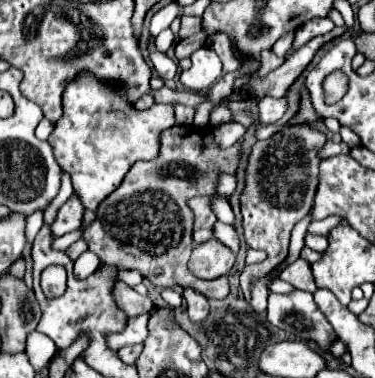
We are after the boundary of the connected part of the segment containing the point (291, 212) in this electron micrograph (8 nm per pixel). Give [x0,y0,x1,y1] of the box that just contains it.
[241,124,327,300]

